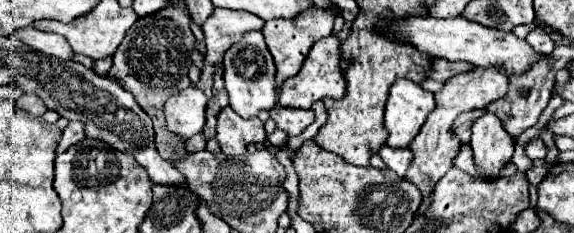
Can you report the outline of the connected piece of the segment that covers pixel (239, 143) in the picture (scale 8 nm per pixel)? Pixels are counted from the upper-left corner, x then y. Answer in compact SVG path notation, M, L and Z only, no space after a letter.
M226 106L218 116L218 142L226 156L242 156L248 144L258 144L266 140L264 122L256 118L240 118L230 106Z

